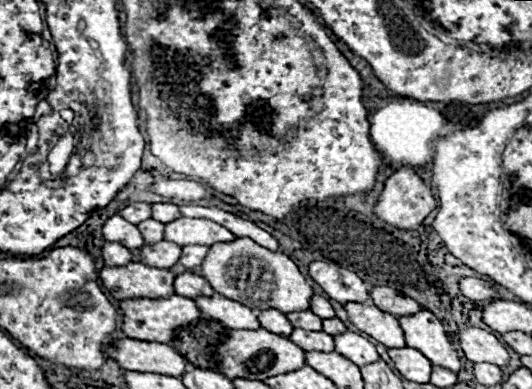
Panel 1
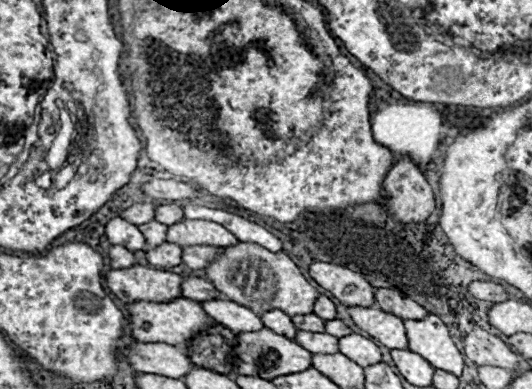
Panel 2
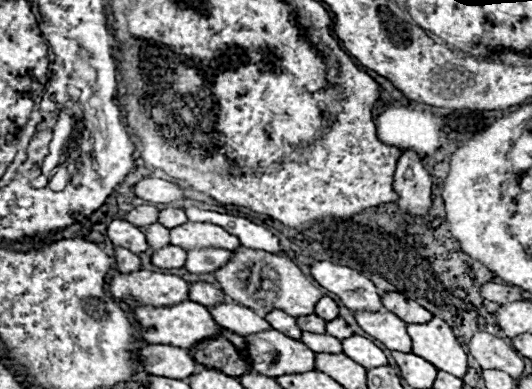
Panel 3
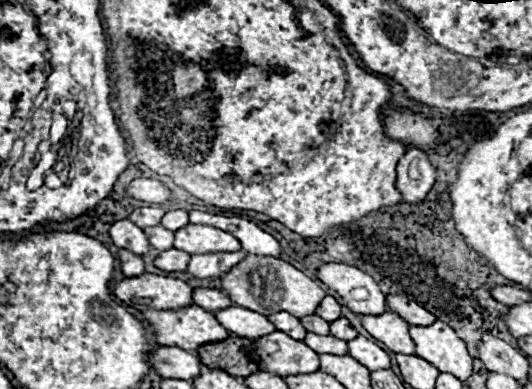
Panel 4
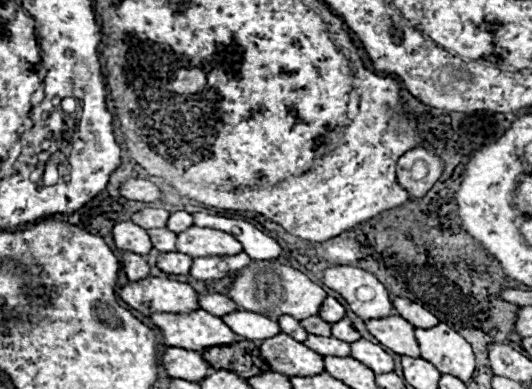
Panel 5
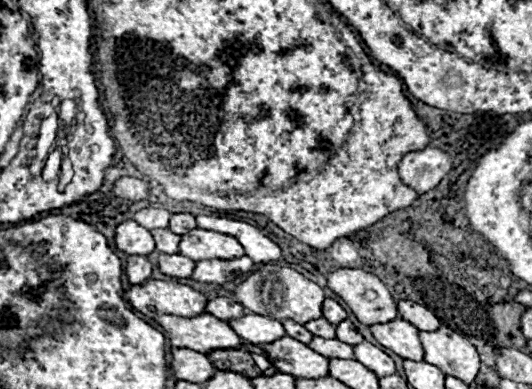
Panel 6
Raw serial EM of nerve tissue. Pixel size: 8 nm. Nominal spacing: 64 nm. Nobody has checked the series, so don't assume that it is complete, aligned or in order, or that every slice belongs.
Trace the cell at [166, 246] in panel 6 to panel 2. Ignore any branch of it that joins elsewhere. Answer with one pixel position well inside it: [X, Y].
[156, 233]

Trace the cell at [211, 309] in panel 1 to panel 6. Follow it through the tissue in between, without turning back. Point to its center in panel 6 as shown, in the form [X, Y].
[254, 328]

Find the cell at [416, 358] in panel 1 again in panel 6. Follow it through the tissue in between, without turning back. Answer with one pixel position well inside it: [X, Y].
[427, 380]

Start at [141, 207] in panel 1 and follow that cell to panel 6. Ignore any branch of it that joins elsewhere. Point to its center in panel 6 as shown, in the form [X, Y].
[153, 219]

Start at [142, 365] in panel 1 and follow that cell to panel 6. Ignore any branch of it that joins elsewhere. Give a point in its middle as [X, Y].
[188, 365]

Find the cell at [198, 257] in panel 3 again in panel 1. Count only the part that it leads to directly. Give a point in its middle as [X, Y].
[192, 256]

